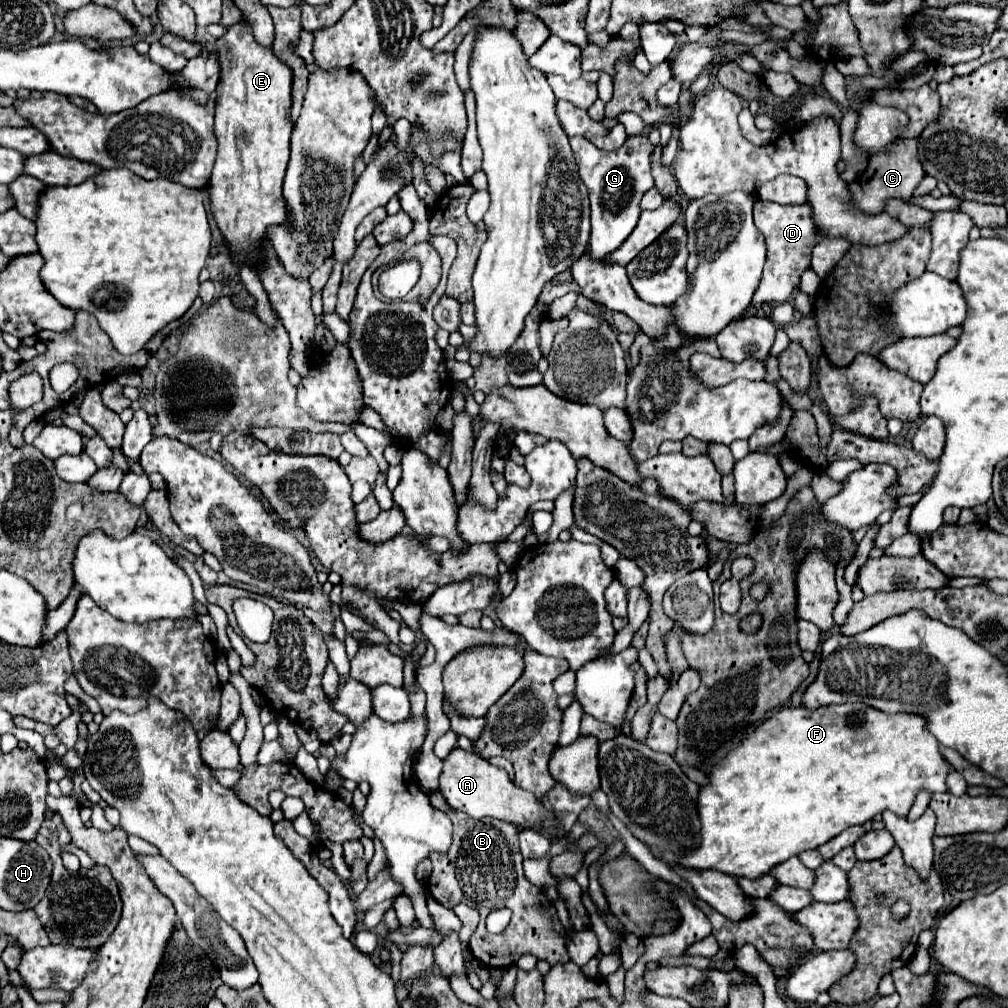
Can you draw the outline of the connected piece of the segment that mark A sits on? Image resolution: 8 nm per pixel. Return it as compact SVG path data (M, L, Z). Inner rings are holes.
M455 747L449 753L449 757L443 761L443 775L439 781L439 791L443 793L443 797L455 811L463 811L473 819L493 817L499 821L507 821L515 827L527 827L527 829L535 827L535 829L539 829L539 833L543 833L551 841L553 841L553 835L557 835L555 827L557 827L559 819L555 817L553 811L547 811L543 807L543 803L539 799L535 799L535 795L531 791L517 787L509 779L505 769L495 767L489 761L479 759L475 753L463 751L459 747Z

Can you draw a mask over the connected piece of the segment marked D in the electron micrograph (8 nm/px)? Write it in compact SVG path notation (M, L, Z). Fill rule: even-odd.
M757 199L753 207L755 227L763 233L767 243L767 261L763 269L763 279L755 292L752 304L777 304L786 302L797 289L803 271L811 265L811 251L823 239L817 225L813 223L813 211L809 203L803 205L781 205L773 201Z

